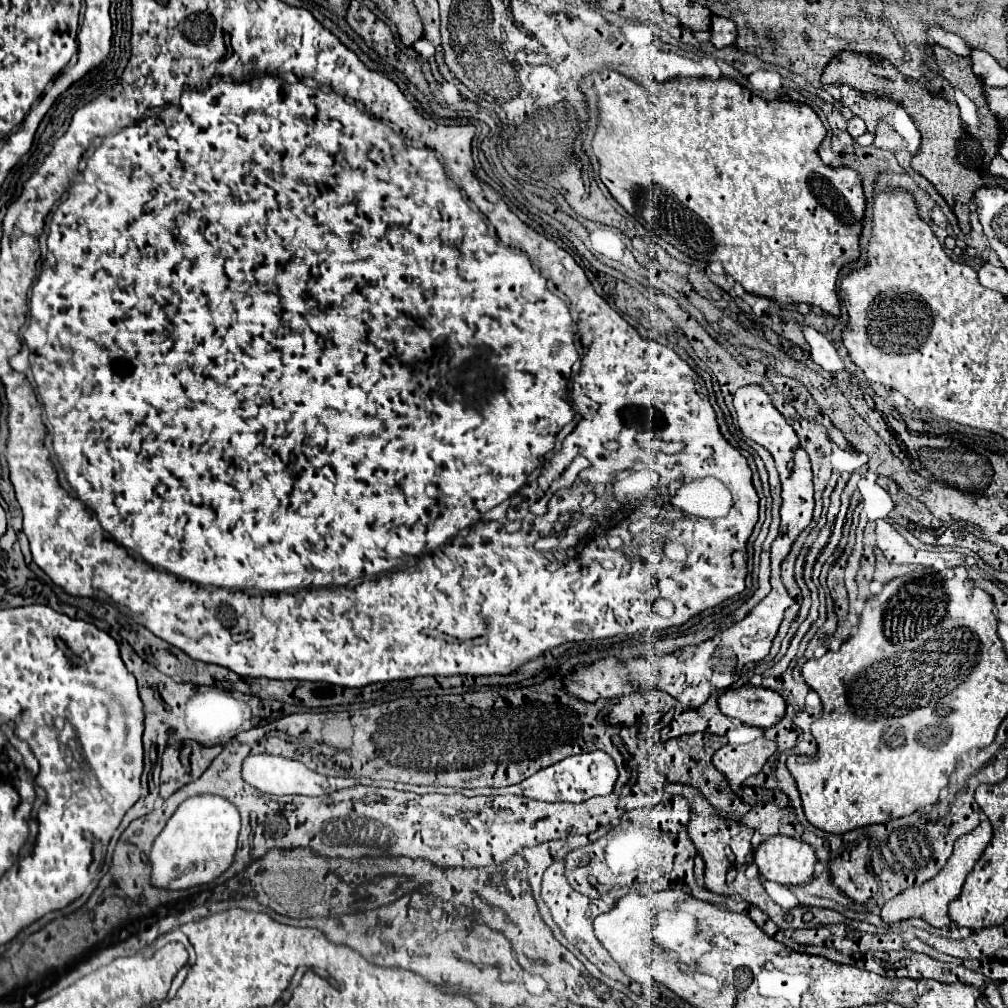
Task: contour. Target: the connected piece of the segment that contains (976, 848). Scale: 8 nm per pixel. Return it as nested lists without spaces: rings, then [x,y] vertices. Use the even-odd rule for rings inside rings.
[[[985,819],[981,821],[971,833],[959,837],[955,841],[955,849],[953,849],[953,855],[949,857],[949,861],[945,863],[945,867],[929,881],[925,881],[923,885],[917,885],[917,887],[911,887],[911,889],[905,889],[903,893],[899,893],[897,897],[889,899],[883,909],[881,909],[881,919],[885,923],[897,923],[897,921],[903,921],[903,919],[911,919],[911,917],[919,917],[923,921],[927,921],[929,925],[933,927],[949,927],[951,919],[947,915],[947,905],[959,897],[961,893],[961,887],[965,883],[965,877],[967,873],[973,869],[975,861],[981,857],[983,849],[987,847],[987,843],[991,841],[993,837],[993,827],[991,823]]]

